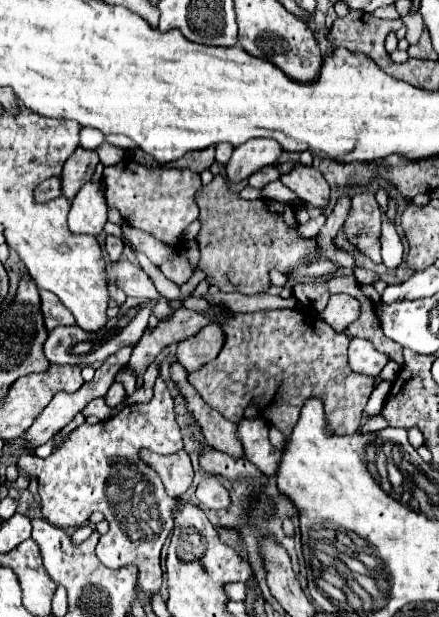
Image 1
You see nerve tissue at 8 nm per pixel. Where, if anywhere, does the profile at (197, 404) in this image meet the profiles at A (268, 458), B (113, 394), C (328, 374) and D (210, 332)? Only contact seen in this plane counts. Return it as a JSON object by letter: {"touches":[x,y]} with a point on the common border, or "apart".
{"A":{"touches":[239,440]},"B":"apart","C":{"touches":[208,402]},"D":{"touches":[182,366]}}

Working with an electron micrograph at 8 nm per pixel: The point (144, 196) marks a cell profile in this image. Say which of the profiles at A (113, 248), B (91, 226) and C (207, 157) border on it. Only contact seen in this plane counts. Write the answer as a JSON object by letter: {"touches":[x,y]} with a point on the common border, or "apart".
{"A":"apart","B":{"touches":[104,192]},"C":{"touches":[183,168]}}

